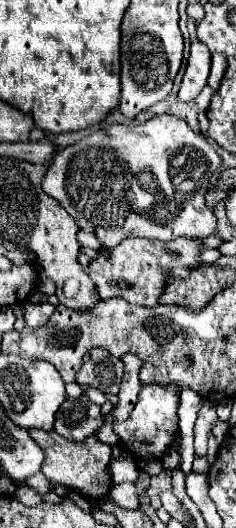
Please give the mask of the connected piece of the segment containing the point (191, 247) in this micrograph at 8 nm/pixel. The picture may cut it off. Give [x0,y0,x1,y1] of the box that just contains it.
[87,237,203,307]

